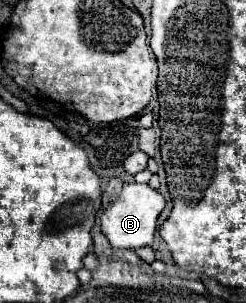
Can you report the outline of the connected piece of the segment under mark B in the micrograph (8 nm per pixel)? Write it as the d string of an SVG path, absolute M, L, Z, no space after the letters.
M125 183L119 199L101 213L101 231L115 249L149 247L153 245L155 231L159 229L159 215L165 205L167 201L157 189L139 183Z

